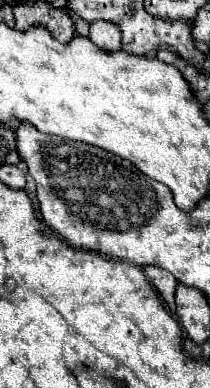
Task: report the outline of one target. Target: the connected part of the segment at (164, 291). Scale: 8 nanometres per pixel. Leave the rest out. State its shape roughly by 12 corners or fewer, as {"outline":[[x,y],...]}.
{"outline":[[145,266],[153,282],[167,308],[175,312],[175,276],[171,272]]}

